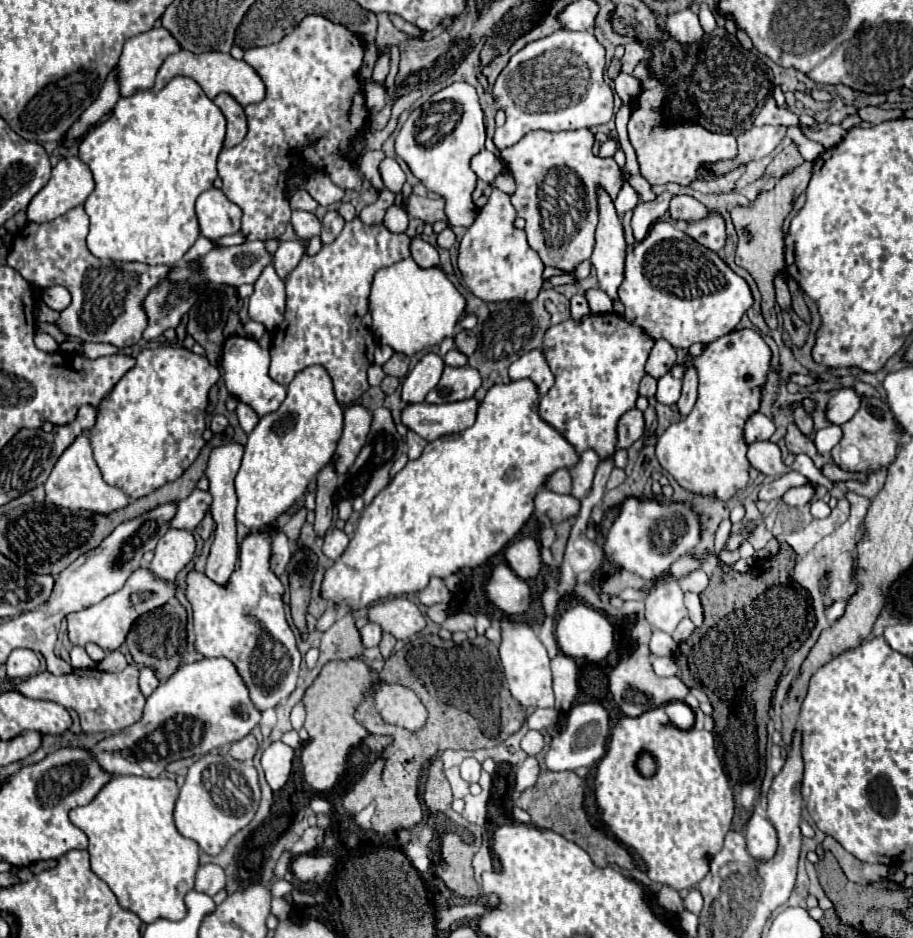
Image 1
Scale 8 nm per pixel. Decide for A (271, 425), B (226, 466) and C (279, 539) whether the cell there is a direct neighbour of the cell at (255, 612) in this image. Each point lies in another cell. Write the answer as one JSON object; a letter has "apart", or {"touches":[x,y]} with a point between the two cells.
{"A":{"touches":[265,525]},"B":{"touches":[231,574]},"C":{"touches":[270,557]}}

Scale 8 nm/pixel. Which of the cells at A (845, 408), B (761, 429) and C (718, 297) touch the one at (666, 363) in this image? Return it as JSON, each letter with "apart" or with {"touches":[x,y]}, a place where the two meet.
{"A":"apart","B":"apart","C":{"touches":[667,341]}}

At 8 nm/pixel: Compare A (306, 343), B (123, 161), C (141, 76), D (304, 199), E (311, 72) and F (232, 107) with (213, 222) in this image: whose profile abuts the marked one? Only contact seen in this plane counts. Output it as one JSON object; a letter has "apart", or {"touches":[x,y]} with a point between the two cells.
{"A":"apart","B":{"touches":[195,209]},"C":"apart","D":"apart","E":{"touches":[234,203]},"F":"apart"}

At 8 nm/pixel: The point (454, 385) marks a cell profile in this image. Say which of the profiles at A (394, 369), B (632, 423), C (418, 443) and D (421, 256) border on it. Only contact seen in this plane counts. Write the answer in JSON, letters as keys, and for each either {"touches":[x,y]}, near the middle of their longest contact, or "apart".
{"A":"apart","B":"apart","C":"apart","D":"apart"}

